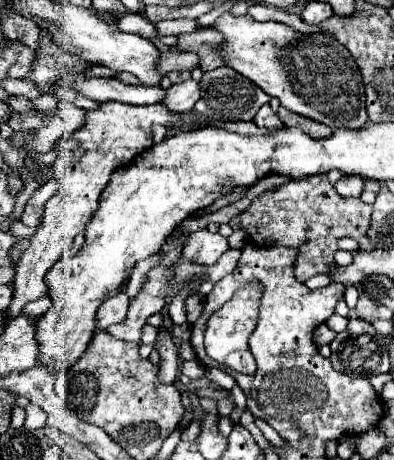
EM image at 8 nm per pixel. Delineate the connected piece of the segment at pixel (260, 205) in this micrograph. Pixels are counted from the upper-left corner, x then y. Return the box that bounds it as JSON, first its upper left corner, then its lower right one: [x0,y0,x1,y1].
[230,174,372,282]

